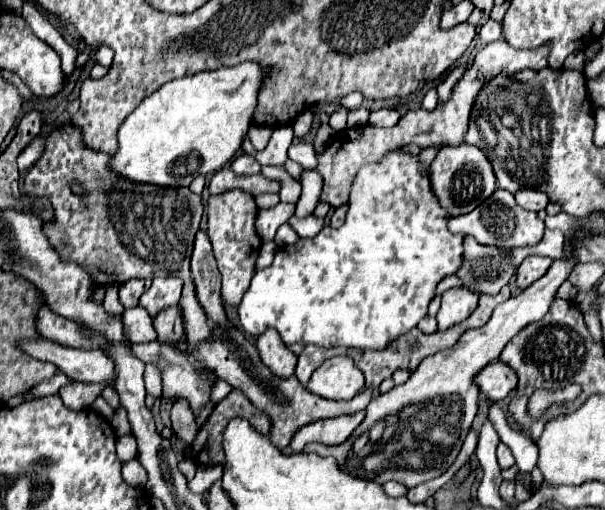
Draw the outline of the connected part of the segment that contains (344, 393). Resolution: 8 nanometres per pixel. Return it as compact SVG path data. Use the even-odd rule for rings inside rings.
M331 358L313 372L309 384L305 386L311 394L327 400L349 400L361 392L365 386L363 372L349 358Z

